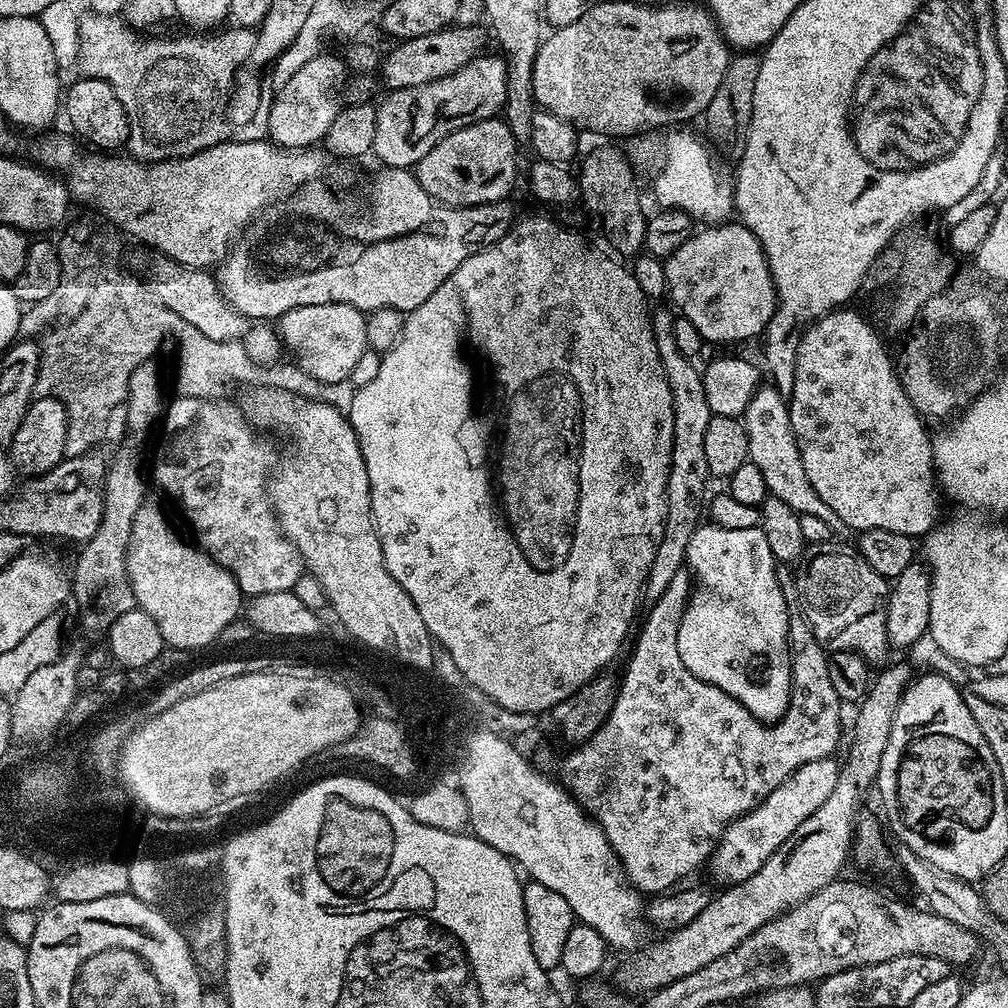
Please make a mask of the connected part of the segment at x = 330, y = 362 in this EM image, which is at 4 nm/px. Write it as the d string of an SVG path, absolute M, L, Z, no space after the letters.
M324 303L322 306L302 306L280 317L276 329L281 343L292 352L293 361L306 374L321 383L347 381L355 363L369 349L366 342L365 313L346 303Z

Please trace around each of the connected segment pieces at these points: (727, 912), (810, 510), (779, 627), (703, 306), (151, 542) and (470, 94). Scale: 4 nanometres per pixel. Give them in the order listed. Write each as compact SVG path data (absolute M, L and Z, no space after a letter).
M892 664L885 670L881 676L877 675L873 679L868 693L864 696L864 699L860 701L858 705L858 711L860 713L856 716L856 725L852 728L852 749L848 752L848 761L843 761L840 773L838 774L838 782L834 786L834 791L830 793L830 798L826 798L826 802L822 802L822 806L818 806L818 810L814 810L814 814L810 818L806 818L806 822L802 822L802 826L798 826L798 830L794 830L794 834L791 838L778 849L776 853L771 856L767 862L759 868L757 872L753 874L748 880L743 880L741 884L734 884L723 889L724 892L721 896L715 895L711 902L706 906L706 910L702 910L702 914L698 914L698 918L694 918L694 922L690 922L686 926L669 931L665 940L660 940L657 944L652 944L648 949L645 947L643 950L637 951L635 955L631 957L632 961L624 968L624 984L632 992L644 992L643 994L651 994L656 991L657 988L665 988L670 982L674 982L678 978L686 978L686 974L694 974L694 970L702 970L702 966L706 966L710 962L714 962L714 958L722 958L730 950L734 950L739 944L746 938L750 938L750 934L754 934L762 926L766 926L770 921L777 920L778 917L783 916L789 909L796 907L797 904L803 903L804 900L809 900L815 892L823 890L827 884L831 884L833 880L837 879L841 875L840 872L844 868L844 863L847 862L848 856L853 855L854 852L854 837L856 834L856 825L858 823L858 817L860 812L860 792L864 792L867 788L871 789L876 782L876 775L880 769L880 763L882 762L882 750L886 750L886 742L890 742L890 726L894 726L894 714L898 714L898 702L902 702L902 694L908 689L910 683L909 677L904 677L904 668L900 664Z
M761 386L756 389L756 396L743 414L744 429L748 434L748 459L766 478L769 493L782 498L795 512L801 516L814 515L822 518L833 530L841 527L838 514L818 498L818 490L810 486L810 478L806 478L806 466L802 466L802 454L794 434L792 410L785 393L776 386Z
M711 522L701 523L690 540L686 564L694 577L694 591L678 630L678 654L682 654L682 666L702 682L710 682L718 686L718 690L730 694L730 698L742 702L754 718L765 722L781 720L792 699L794 683L790 619L788 600L776 573L778 561L770 550L770 542L766 542L763 528L730 530Z
M721 222L715 226L704 226L693 231L692 237L686 242L682 242L682 246L678 250L674 250L674 254L668 256L664 261L665 276L668 278L668 290L670 291L670 299L680 307L680 316L688 320L696 327L700 334L701 341L712 344L732 344L735 340L752 340L761 335L764 327L770 322L770 318L775 314L778 307L778 295L776 291L776 282L772 279L772 267L768 262L768 255L764 251L764 246L761 244L759 237L749 230L743 222Z
M151 502L141 504L136 510L128 543L128 573L137 605L147 605L148 592L153 592L156 596L172 592L172 624L176 627L176 644L180 648L204 648L207 644L217 643L222 630L226 630L226 626L230 626L241 615L242 593L236 579L195 543L187 544L172 529L167 514Z
M481 54L466 62L466 66L454 70L454 74L422 86L389 91L388 97L379 101L376 109L378 127L374 130L371 155L377 156L385 168L412 170L454 130L462 130L462 126L479 120L493 119L508 100L509 67L499 55L496 56Z

